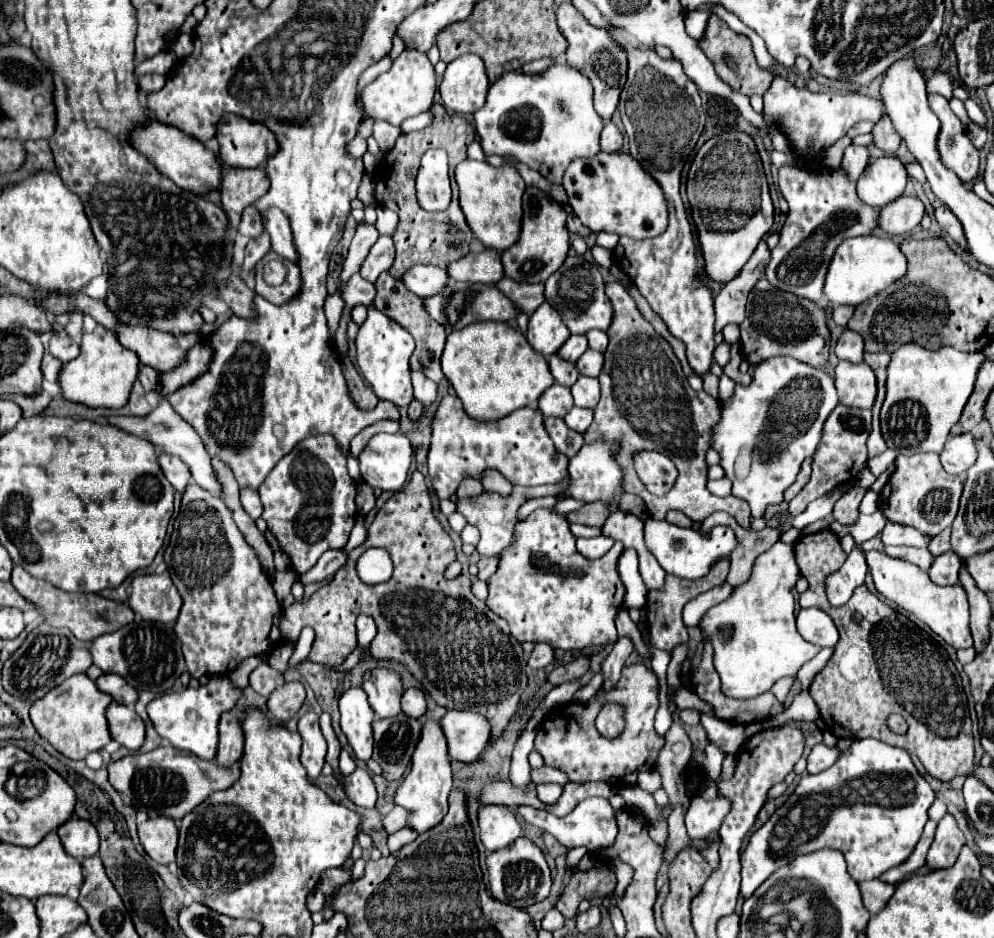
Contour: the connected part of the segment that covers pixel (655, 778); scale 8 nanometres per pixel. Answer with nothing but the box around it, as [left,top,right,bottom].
[638,770,662,792]

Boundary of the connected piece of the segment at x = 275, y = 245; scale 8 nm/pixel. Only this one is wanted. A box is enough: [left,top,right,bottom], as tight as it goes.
[264,208,296,262]

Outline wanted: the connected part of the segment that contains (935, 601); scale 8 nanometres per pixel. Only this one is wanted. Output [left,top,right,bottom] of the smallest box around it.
[866,550,972,650]

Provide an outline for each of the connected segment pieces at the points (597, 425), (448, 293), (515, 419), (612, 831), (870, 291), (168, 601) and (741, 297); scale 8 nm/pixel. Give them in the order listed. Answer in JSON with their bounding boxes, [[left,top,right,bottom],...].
[[584,282,750,528],[426,282,520,330],[428,396,568,500],[516,798,618,852],[824,236,906,306],[130,572,182,622],[716,240,770,332]]

